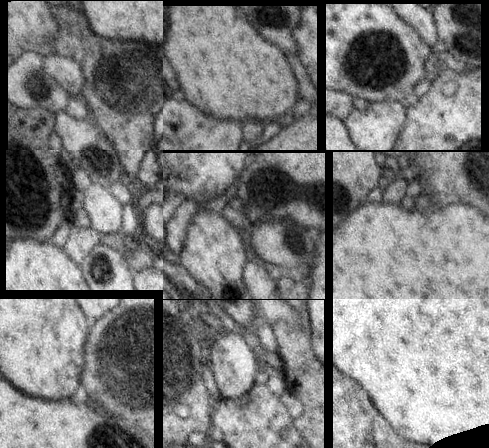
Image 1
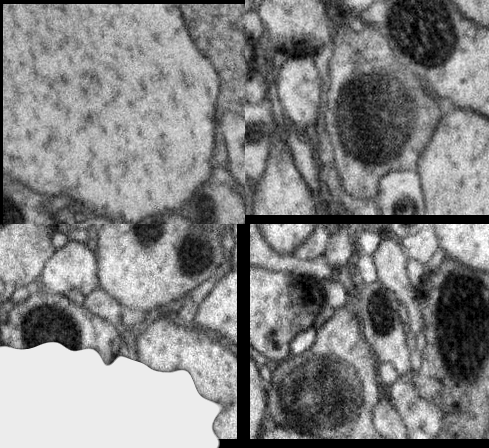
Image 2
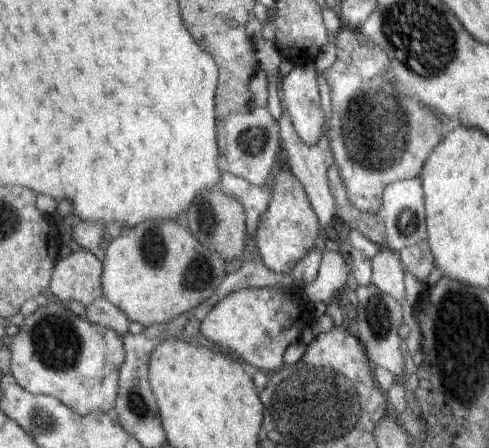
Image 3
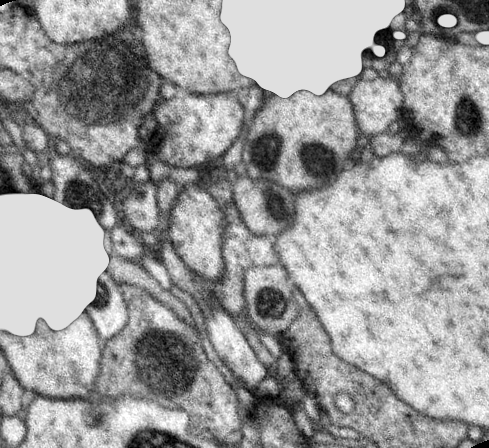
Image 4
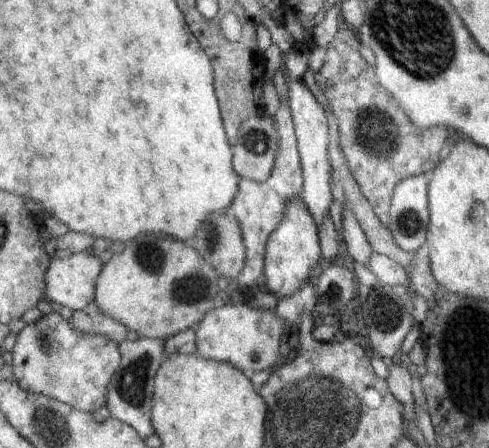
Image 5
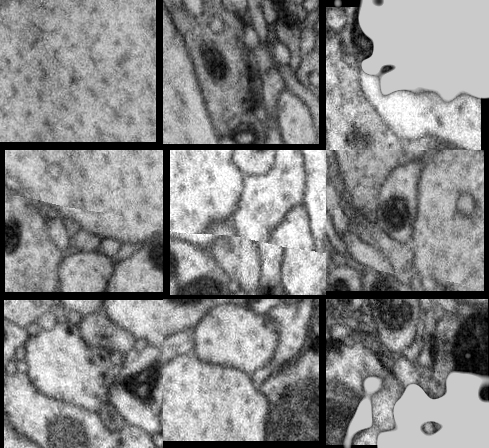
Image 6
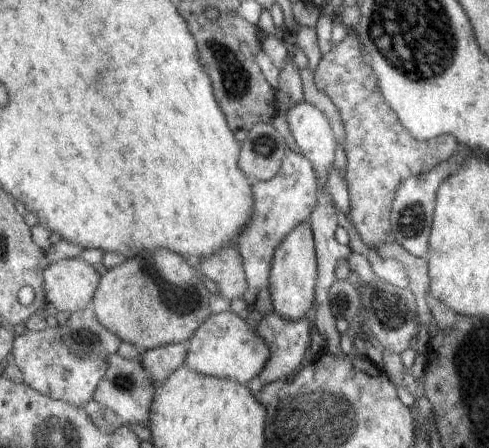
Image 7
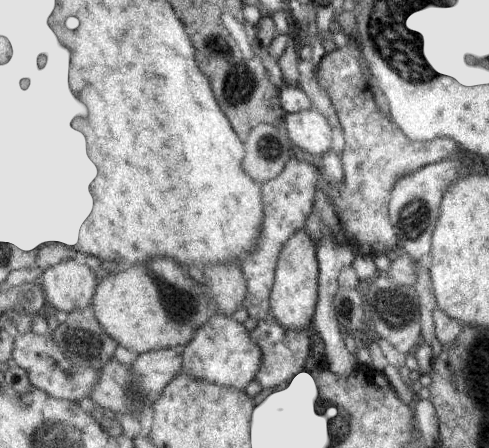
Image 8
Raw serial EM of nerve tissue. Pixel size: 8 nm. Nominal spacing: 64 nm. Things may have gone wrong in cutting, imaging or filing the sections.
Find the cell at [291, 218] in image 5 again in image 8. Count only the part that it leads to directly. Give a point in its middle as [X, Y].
[293, 300]

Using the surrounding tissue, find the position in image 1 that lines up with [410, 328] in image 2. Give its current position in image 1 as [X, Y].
[63, 155]

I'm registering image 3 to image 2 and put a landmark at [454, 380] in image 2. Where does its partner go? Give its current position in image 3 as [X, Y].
[449, 389]

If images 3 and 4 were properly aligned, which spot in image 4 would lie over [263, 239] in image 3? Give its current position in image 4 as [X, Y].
[221, 218]

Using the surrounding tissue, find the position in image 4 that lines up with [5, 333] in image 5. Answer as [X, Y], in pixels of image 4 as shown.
[417, 25]

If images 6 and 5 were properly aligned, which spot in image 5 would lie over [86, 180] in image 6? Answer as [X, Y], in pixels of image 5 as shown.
[90, 188]

